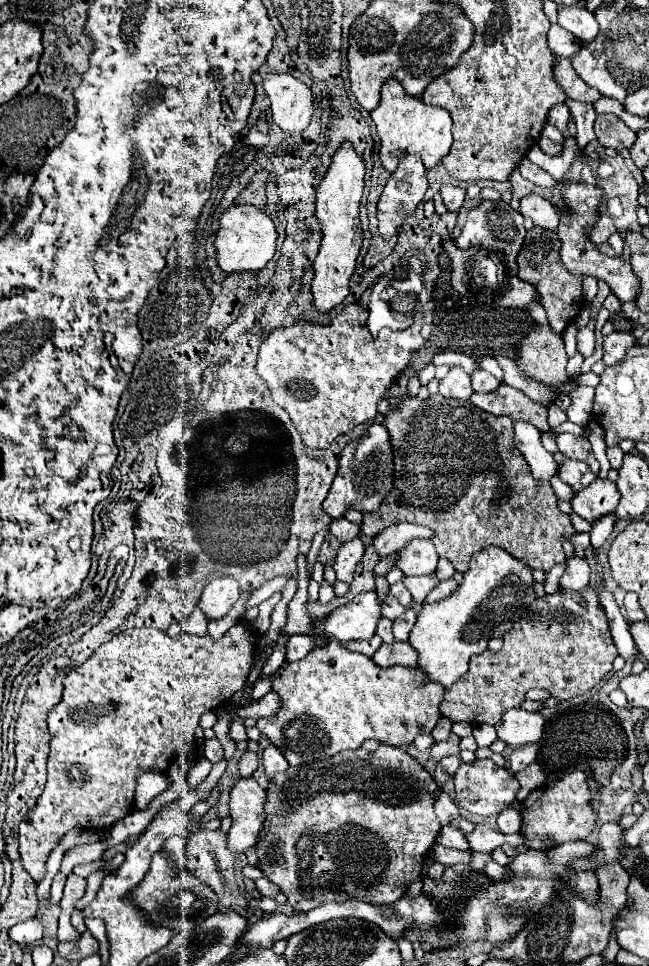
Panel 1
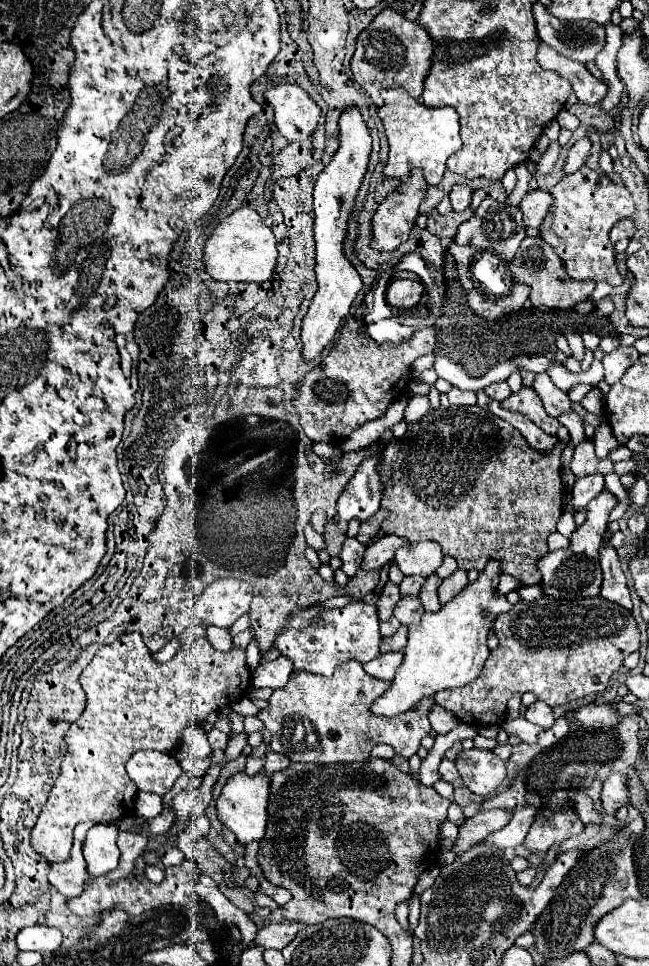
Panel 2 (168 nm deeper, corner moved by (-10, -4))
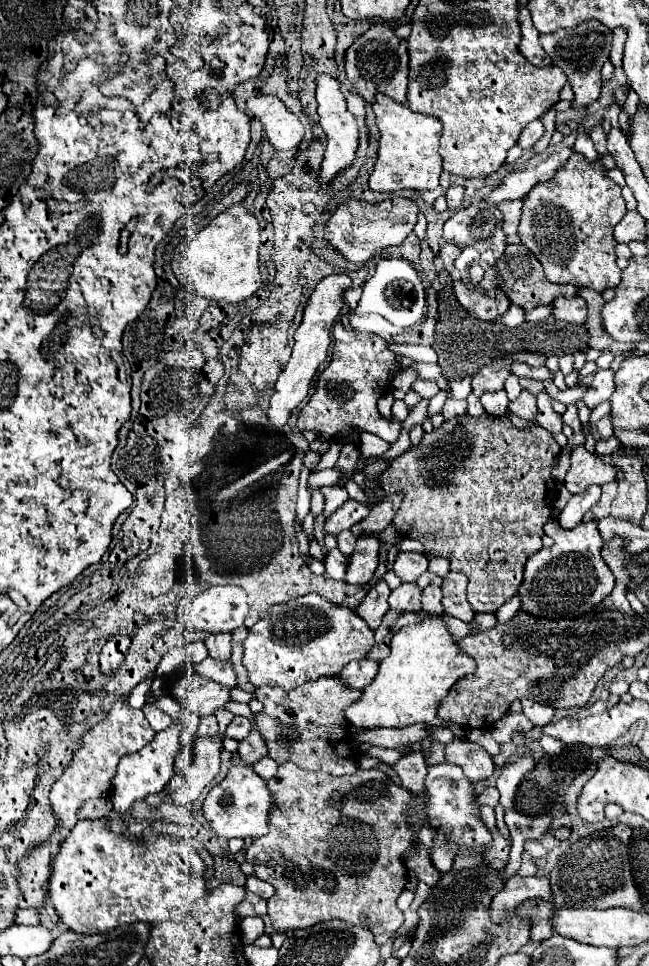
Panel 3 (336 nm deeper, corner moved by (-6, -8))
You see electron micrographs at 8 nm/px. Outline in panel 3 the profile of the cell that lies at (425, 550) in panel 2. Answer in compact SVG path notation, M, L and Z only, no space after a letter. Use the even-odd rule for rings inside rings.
M400 552L392 570L402 582L414 582L420 574L428 570L428 558L420 552Z

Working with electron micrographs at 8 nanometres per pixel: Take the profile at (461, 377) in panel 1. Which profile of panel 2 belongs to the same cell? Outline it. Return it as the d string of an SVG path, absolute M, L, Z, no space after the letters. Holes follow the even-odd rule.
M452 388L448 392L448 400L450 406L468 406L468 404L476 404L476 392L464 392L460 388Z

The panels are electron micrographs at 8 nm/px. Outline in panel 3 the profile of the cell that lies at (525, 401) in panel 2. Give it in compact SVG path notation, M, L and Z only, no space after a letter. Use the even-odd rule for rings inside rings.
M522 390L522 394L508 404L508 410L524 420L534 420L536 418L536 396L530 394L528 390Z

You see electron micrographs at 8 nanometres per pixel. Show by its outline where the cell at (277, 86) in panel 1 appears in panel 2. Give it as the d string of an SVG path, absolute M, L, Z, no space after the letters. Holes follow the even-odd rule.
M280 84L264 92L264 100L274 108L280 134L288 140L306 140L318 126L320 108L296 84Z

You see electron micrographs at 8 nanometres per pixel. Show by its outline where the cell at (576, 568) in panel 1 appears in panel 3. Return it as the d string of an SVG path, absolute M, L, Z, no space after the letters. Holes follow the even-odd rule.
M596 520L578 524L572 530L564 530L562 526L556 528L556 522L546 524L546 534L554 540L554 546L542 548L538 554L530 556L526 562L524 582L520 588L522 610L534 616L580 616L594 608L594 604L602 602L614 588L614 576L606 562L600 556L604 540L600 536Z

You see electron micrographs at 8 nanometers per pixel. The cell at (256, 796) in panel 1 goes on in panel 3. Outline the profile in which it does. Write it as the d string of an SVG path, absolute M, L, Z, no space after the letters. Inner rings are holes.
M246 764L232 766L222 782L218 782L202 804L204 818L218 836L224 838L260 838L268 832L268 808L272 806L266 782Z

